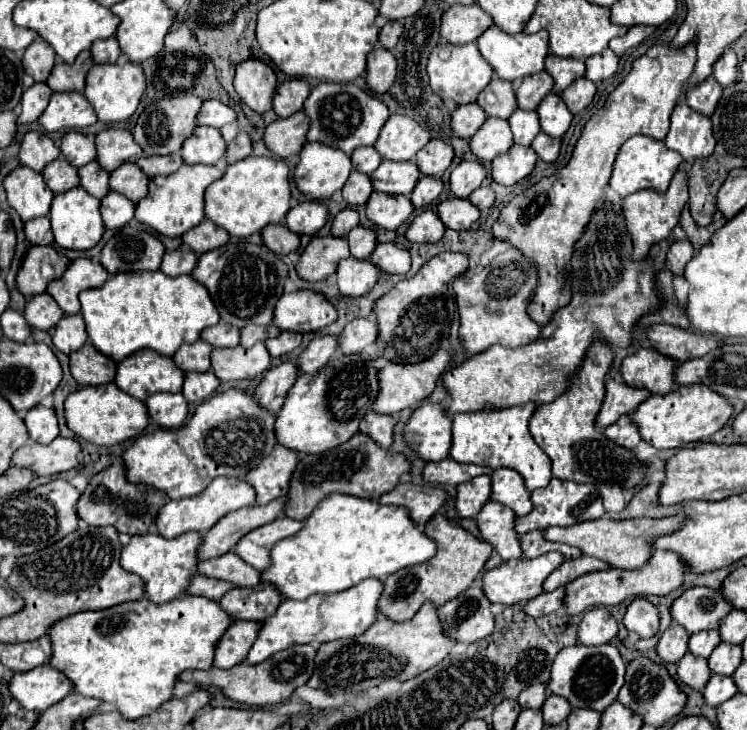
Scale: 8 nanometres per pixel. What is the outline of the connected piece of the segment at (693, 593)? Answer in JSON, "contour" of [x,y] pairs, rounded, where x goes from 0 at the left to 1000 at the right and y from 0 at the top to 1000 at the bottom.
{"contour":[[[925,804],[912,818],[906,818],[898,829],[898,848],[909,853],[920,867],[936,867],[960,862],[965,845],[971,845],[979,837],[979,829],[968,821],[963,810],[952,810],[949,804]]]}

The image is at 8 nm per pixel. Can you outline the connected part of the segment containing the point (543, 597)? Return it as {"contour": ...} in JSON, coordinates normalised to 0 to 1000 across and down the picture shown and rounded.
{"contour":[[[743,807],[738,812],[724,812],[722,818],[714,818],[703,826],[703,840],[711,845],[727,845],[735,840],[743,840],[756,826],[756,807]]]}

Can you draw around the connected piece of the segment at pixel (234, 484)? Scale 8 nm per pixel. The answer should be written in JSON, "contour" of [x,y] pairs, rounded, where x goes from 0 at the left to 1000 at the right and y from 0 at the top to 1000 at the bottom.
{"contour":[[[288,653],[280,667],[274,673],[269,673],[264,681],[248,681],[240,686],[224,686],[224,692],[218,692],[213,708],[210,708],[210,725],[218,736],[240,736],[250,727],[266,727],[266,730],[277,730],[299,705],[339,692],[339,681],[344,681],[339,675],[339,664],[333,664],[328,656],[320,653]]]}

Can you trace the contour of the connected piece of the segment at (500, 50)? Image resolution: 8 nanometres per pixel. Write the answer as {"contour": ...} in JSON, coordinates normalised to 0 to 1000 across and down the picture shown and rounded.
{"contour":[[[663,34],[649,42],[641,53],[639,53],[639,64],[647,75],[647,81],[660,92],[660,97],[676,108],[676,111],[692,111],[700,108],[703,103],[714,103],[714,100],[724,100],[727,97],[727,81],[735,73],[735,48],[732,42],[722,42],[716,48],[703,48],[703,45],[692,45],[692,48],[679,48],[673,42],[668,42]]]}

